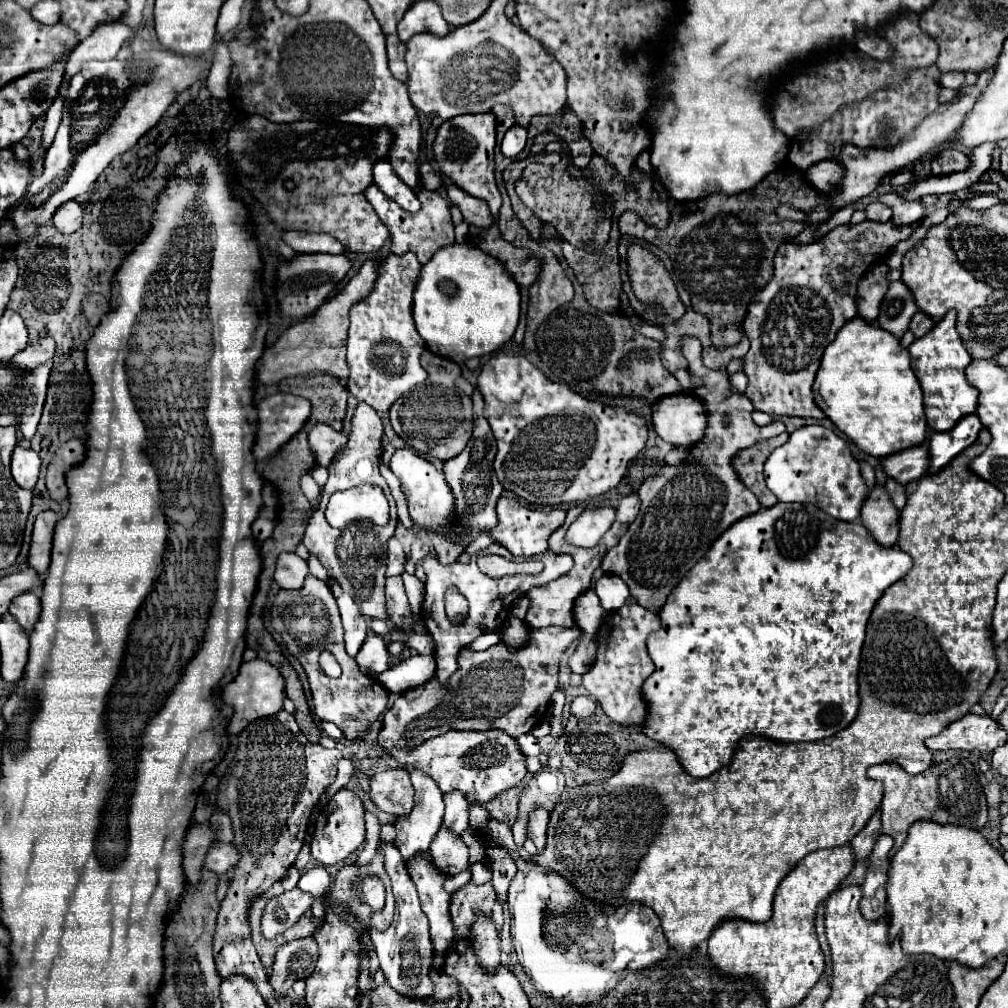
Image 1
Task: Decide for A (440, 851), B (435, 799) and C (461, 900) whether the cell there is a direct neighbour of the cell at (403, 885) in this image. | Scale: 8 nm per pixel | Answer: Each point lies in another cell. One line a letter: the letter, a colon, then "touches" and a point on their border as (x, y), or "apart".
A: apart
B: touches (399, 851)
C: apart

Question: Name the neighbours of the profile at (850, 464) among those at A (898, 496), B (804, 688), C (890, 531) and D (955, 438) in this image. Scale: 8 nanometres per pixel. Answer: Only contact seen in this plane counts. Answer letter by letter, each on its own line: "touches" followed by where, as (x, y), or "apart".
A: apart
B: touches (820, 509)
C: touches (861, 508)
D: apart

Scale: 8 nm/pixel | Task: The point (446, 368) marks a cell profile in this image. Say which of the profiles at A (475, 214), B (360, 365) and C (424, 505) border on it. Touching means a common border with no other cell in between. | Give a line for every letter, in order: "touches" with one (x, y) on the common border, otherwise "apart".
A: apart
B: touches (419, 359)
C: touches (418, 452)

